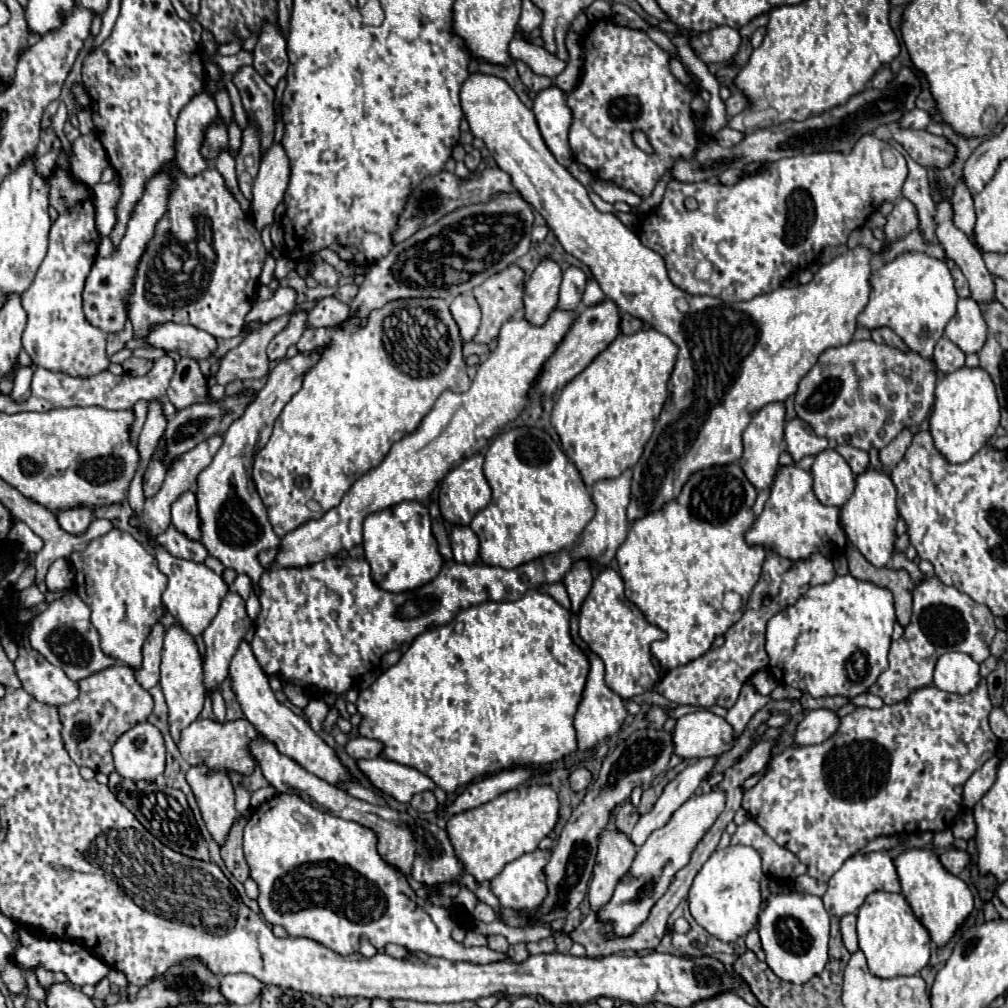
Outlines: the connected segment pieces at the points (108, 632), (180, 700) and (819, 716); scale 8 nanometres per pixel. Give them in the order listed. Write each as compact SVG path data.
M112 529L100 539L90 541L82 553L72 553L70 561L74 565L74 591L92 609L92 625L100 633L102 651L138 669L142 663L142 645L166 613L160 597L168 579L158 569L156 557L130 533Z
M178 625L166 631L164 637L164 649L162 649L162 669L160 669L160 687L164 691L166 697L166 705L168 705L168 729L170 735L174 739L174 743L178 743L180 739L180 731L184 727L188 727L192 721L198 719L202 705L204 705L204 685L202 685L202 659L198 653L198 647L192 639L192 635L188 635L184 629L180 629Z
M818 709L818 711L808 711L804 719L796 727L794 735L794 745L804 747L804 745L818 745L824 739L828 739L836 729L838 729L838 717L834 711L828 709Z

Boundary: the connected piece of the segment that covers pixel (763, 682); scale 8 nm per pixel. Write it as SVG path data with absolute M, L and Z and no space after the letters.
M766 671L752 675L750 683L752 683L752 685L756 687L756 691L758 691L758 693L762 693L762 695L770 695L770 693L776 689L776 681L774 681L774 679L772 679L772 675L770 675L770 673L766 673Z

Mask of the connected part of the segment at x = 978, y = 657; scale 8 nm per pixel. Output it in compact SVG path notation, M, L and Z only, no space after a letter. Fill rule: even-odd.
M928 577L912 591L912 595L914 611L910 625L898 641L892 641L888 655L890 667L878 677L878 683L870 687L870 693L878 695L888 705L900 703L912 691L930 685L934 663L948 651L968 653L976 663L982 663L986 657L990 657L990 643L996 635L994 615L990 613L990 609L960 593L956 587L944 585L938 577ZM978 633L984 633L984 637L980 637Z

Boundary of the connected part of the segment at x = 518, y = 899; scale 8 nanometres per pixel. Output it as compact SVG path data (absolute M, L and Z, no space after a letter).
M534 849L508 863L502 873L490 881L490 891L500 899L500 905L520 913L538 911L548 893L544 875L548 859L550 851Z

